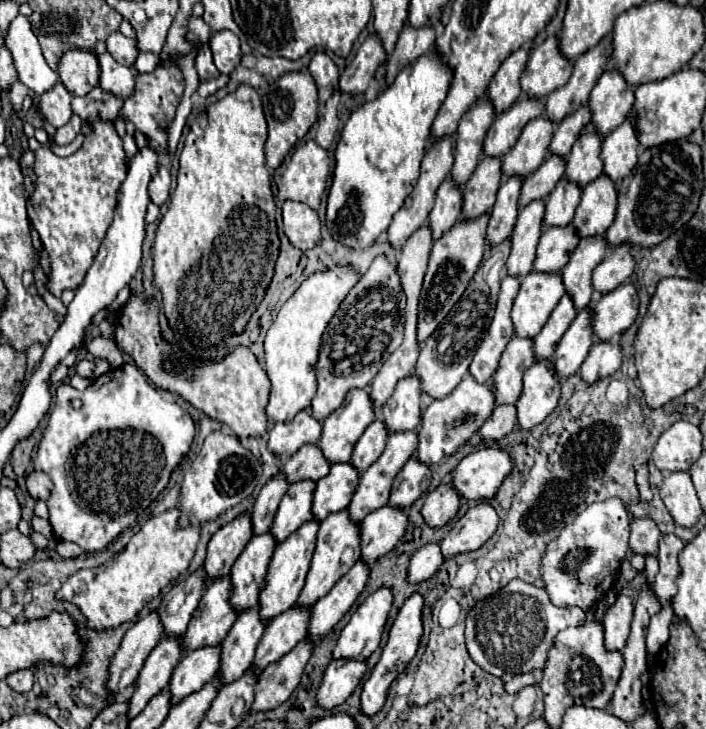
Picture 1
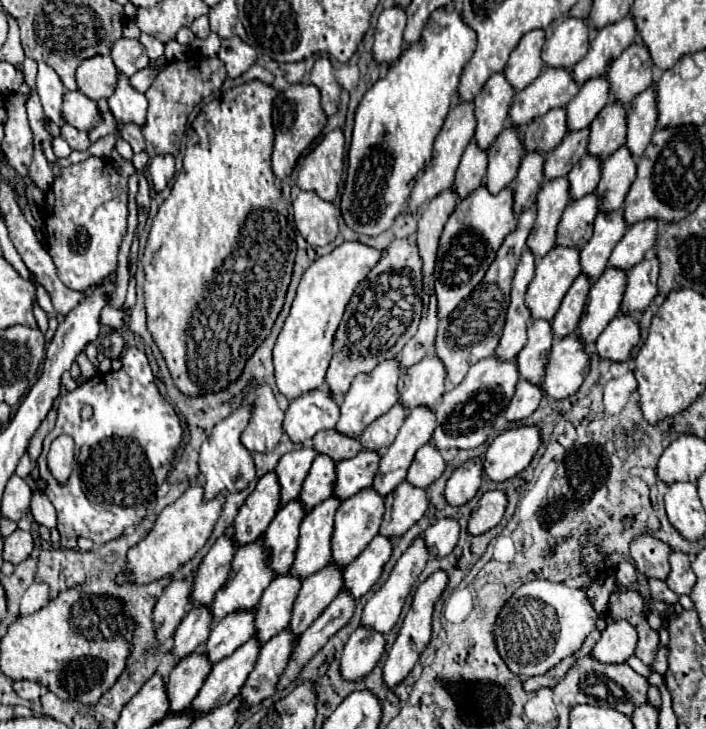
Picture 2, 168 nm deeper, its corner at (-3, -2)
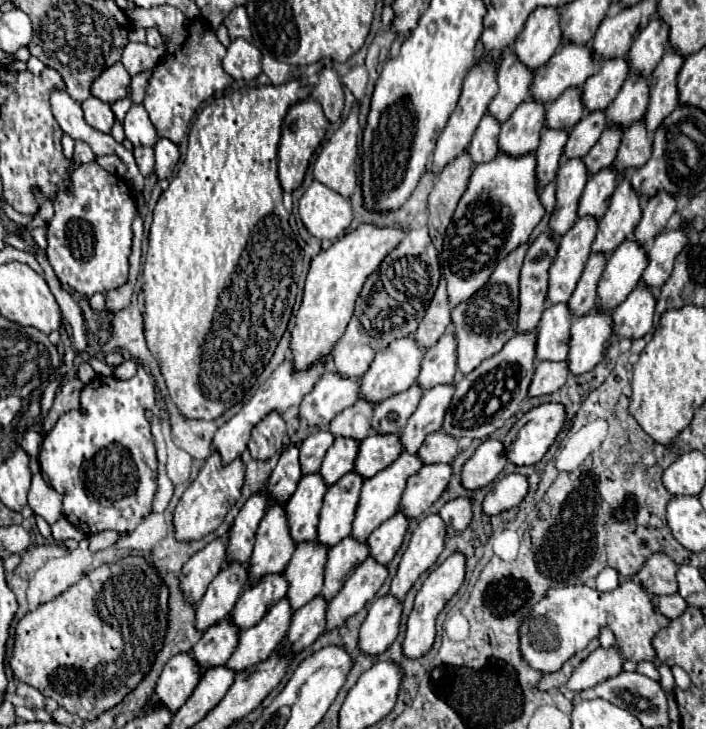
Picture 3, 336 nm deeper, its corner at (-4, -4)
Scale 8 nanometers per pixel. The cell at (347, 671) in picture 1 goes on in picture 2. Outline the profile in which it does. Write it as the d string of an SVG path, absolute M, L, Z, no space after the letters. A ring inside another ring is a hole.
M357 627L349 637L343 657L341 657L341 675L349 681L361 681L379 661L385 651L385 635L369 627Z

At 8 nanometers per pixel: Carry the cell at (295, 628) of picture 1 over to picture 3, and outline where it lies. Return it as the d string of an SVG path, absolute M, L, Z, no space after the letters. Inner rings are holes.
M342 539L342 543L334 545L328 551L328 561L324 567L324 587L320 595L326 601L332 601L334 595L342 589L346 579L354 573L354 569L368 559L366 543L358 543L356 539Z

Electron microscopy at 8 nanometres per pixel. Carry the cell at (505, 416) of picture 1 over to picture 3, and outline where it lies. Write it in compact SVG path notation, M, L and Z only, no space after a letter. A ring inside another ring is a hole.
M566 361L562 363L536 363L532 383L528 387L528 397L542 397L558 391L568 379Z

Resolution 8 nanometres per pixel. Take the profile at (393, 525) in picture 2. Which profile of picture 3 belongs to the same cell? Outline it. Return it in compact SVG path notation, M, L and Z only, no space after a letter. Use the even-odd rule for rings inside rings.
M450 465L422 467L418 473L408 477L398 511L410 519L426 513L432 507L432 503L442 495L448 481Z

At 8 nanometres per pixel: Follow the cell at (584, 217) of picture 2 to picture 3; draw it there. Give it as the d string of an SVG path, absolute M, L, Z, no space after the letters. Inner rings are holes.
M612 167L592 175L578 201L578 219L582 217L600 219L610 205L610 195L614 193L616 185L618 185L618 177L614 175Z

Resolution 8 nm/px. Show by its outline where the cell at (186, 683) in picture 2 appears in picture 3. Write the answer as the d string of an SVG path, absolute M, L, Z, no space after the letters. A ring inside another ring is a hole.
M230 619L220 621L210 627L202 639L190 649L190 655L198 663L200 675L204 675L212 667L220 667L230 659L234 647L238 643L238 629L230 623Z

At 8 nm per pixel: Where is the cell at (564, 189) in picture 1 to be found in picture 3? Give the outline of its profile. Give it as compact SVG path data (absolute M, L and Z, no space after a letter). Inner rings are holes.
M606 127L602 137L598 139L598 143L582 159L586 165L586 171L590 175L594 175L614 163L616 153L618 153L618 145L620 145L620 137L622 137L622 131L618 127Z

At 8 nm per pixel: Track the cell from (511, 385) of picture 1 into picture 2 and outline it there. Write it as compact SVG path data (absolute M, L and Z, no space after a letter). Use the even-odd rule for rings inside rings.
M535 319L529 327L529 341L517 355L517 367L521 377L531 383L541 383L545 377L545 361L549 361L549 349L555 341L551 321Z

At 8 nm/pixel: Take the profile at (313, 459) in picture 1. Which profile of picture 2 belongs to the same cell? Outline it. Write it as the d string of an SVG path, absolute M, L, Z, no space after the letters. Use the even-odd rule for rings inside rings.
M327 429L327 431L317 433L311 443L313 443L313 447L319 453L329 455L333 461L349 459L349 457L357 455L363 449L361 443L359 443L359 439L345 437L343 433L337 433L337 429Z

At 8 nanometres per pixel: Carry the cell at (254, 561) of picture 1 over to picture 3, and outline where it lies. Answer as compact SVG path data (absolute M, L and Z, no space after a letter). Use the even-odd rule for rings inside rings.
M306 475L300 479L296 493L286 503L286 517L290 537L296 545L314 541L314 531L318 525L318 511L326 495L326 485L320 475Z

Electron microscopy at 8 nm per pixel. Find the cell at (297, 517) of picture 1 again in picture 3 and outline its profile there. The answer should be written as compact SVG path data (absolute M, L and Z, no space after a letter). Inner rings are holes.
M336 439L334 445L328 449L320 467L320 477L324 479L324 483L332 487L346 473L350 473L356 455L358 455L358 443L354 443L354 439Z

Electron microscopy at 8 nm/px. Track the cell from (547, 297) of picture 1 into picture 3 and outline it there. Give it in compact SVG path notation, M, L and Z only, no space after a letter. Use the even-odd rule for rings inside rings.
M594 217L578 219L574 227L562 235L554 263L548 269L548 303L566 303L590 257L590 245L596 237L598 221Z

